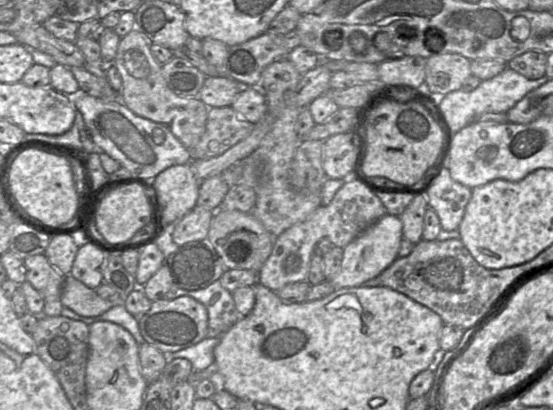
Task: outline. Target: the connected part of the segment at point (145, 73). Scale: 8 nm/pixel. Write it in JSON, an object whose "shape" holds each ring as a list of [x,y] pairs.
{"shape":[[[134,28],[121,37],[112,64],[122,78],[118,98],[136,115],[168,126],[171,132],[187,148],[194,148],[206,129],[209,108],[197,97],[181,97],[167,85],[160,64],[150,51],[150,42]]]}

